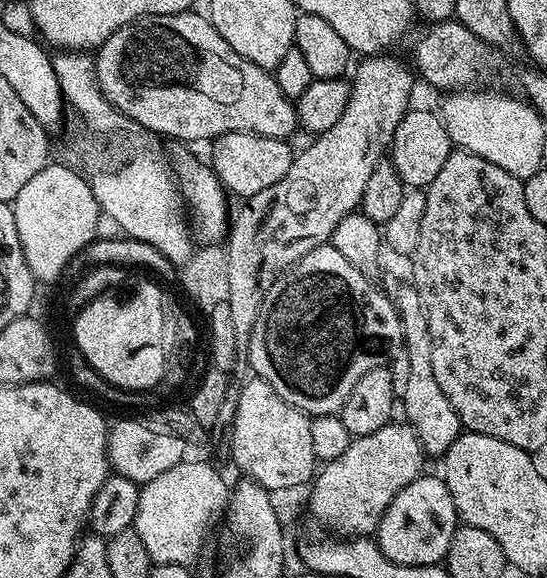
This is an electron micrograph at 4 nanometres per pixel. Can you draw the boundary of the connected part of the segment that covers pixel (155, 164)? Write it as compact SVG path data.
M61 50L53 56L55 78L59 78L61 97L75 115L81 119L81 133L73 140L73 149L67 157L68 163L76 168L97 199L102 213L112 216L118 222L120 231L126 237L150 243L173 265L182 266L190 260L195 251L195 240L191 235L191 225L187 219L185 201L182 200L177 181L167 163L167 152L161 149L162 141L154 133L148 132L139 122L127 118L101 93L94 71L95 60L85 50Z

